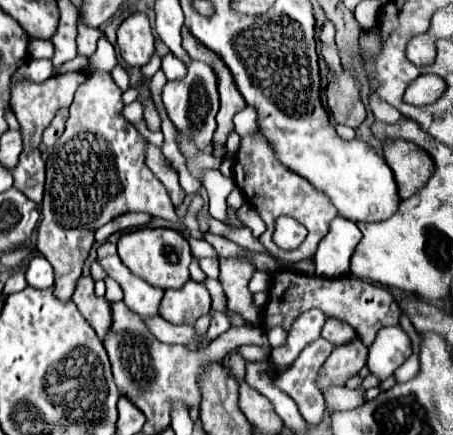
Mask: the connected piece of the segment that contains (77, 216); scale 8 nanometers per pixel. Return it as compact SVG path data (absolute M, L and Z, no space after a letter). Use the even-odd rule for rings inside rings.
M91 63L81 73L87 75L87 81L79 85L65 133L47 159L47 183L41 205L43 219L37 239L39 251L55 269L55 295L63 301L71 299L75 291L93 245L95 229L131 211L177 221L167 189L163 189L163 183L145 165L143 153L147 141L121 115L123 91L109 73L99 71Z

